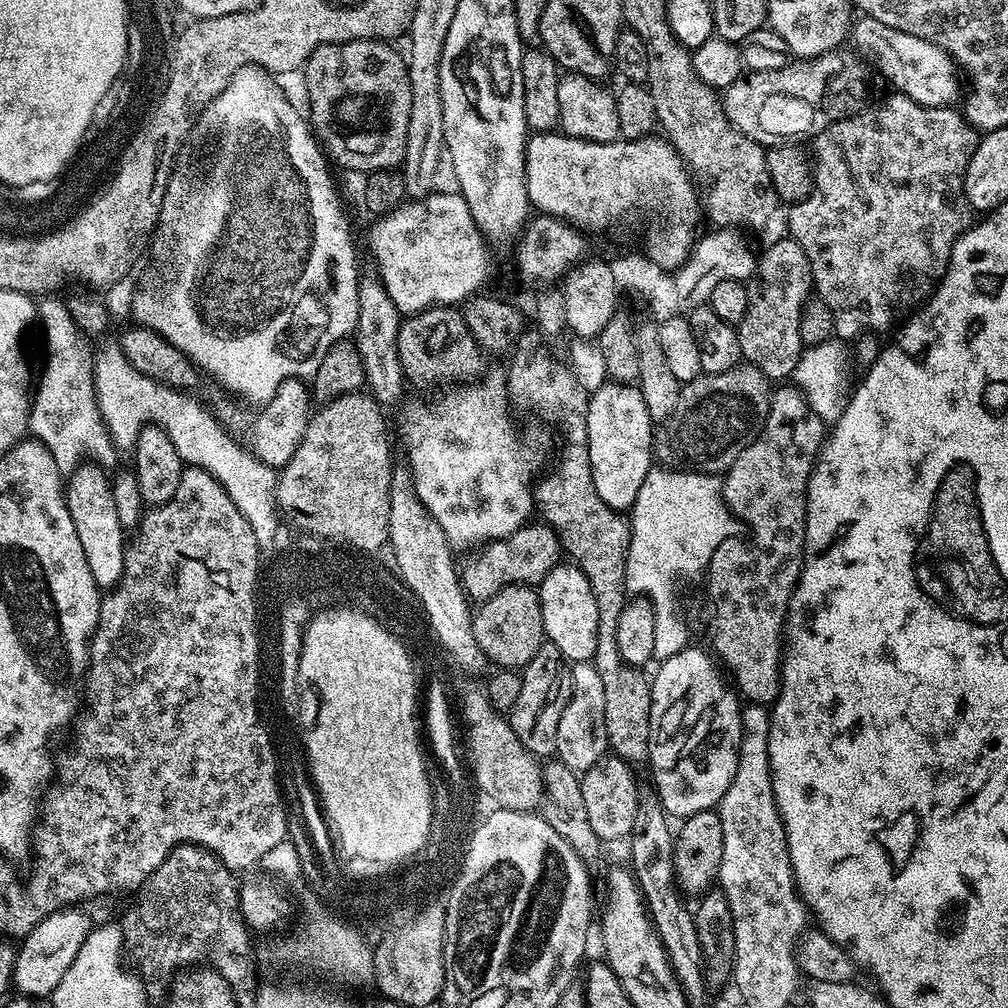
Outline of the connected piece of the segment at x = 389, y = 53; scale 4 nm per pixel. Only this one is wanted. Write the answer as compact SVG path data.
M348 40L344 44L319 44L308 56L302 69L304 88L308 91L308 108L312 111L312 116L310 115L311 131L318 137L319 143L323 145L331 159L333 156L342 167L353 168L354 171L361 172L361 174L381 170L396 170L404 163L406 130L410 126L410 82L408 81L408 65L405 57L401 53L399 56L392 47L391 43L379 40Z

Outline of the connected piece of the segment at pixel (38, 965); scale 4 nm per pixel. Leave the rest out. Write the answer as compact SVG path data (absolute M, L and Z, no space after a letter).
M69 906L61 911L52 912L19 941L12 978L15 987L20 987L19 991L23 995L33 998L51 997L58 982L62 982L62 974L70 970L70 962L74 962L82 942L86 942L90 931L87 914L76 911L80 910Z

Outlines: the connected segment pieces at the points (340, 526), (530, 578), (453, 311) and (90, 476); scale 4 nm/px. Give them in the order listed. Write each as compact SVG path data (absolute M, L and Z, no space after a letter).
M363 391L351 392L337 400L327 401L317 412L315 409L309 415L306 434L298 450L294 450L294 458L290 458L290 462L278 472L280 497L284 501L284 507L301 516L308 528L328 536L343 537L344 540L363 545L363 548L372 548L378 543L387 545L390 474L394 463L392 448L388 445L388 434L390 436L390 428L381 405Z
M543 522L531 524L518 529L514 535L506 537L505 540L491 541L477 560L470 561L465 568L463 565L462 587L469 601L483 602L494 598L498 590L511 584L539 585L546 578L548 571L556 567L562 556L556 532Z
M433 306L401 319L396 345L403 379L419 390L435 390L447 379L470 378L485 371L485 353L470 334L463 311L456 306Z
M81 466L71 473L66 480L66 499L70 518L74 518L74 530L78 530L78 542L82 542L82 554L86 554L86 562L90 562L90 574L94 574L94 582L101 590L111 590L120 583L120 575L124 573L124 550L126 547L126 529L119 524L110 476L99 466Z

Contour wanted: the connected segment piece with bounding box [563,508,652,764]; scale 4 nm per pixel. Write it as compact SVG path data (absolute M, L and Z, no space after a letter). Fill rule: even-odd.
M612 508L611 510L602 510L602 514L592 516L588 520L588 526L586 526L586 522L582 522L580 528L568 530L568 544L563 551L567 555L572 555L569 556L571 563L586 574L587 581L590 582L590 588L594 593L594 600L597 603L598 630L596 631L597 641L592 663L598 670L605 691L606 732L609 749L613 752L613 755L627 761L629 764L635 764L635 762L641 762L642 764L647 761L649 750L651 683L646 676L644 678L639 673L641 672L639 669L624 662L617 646L618 618L621 617L622 610L628 601L628 594L625 589L625 560L628 557L630 536L631 525L621 513Z

